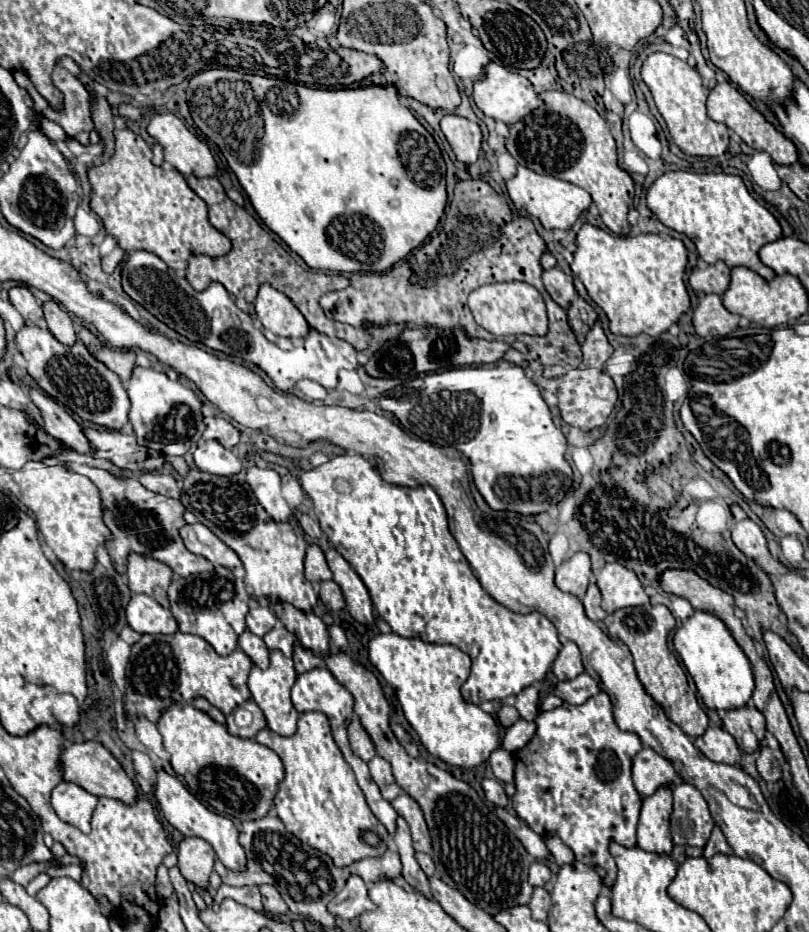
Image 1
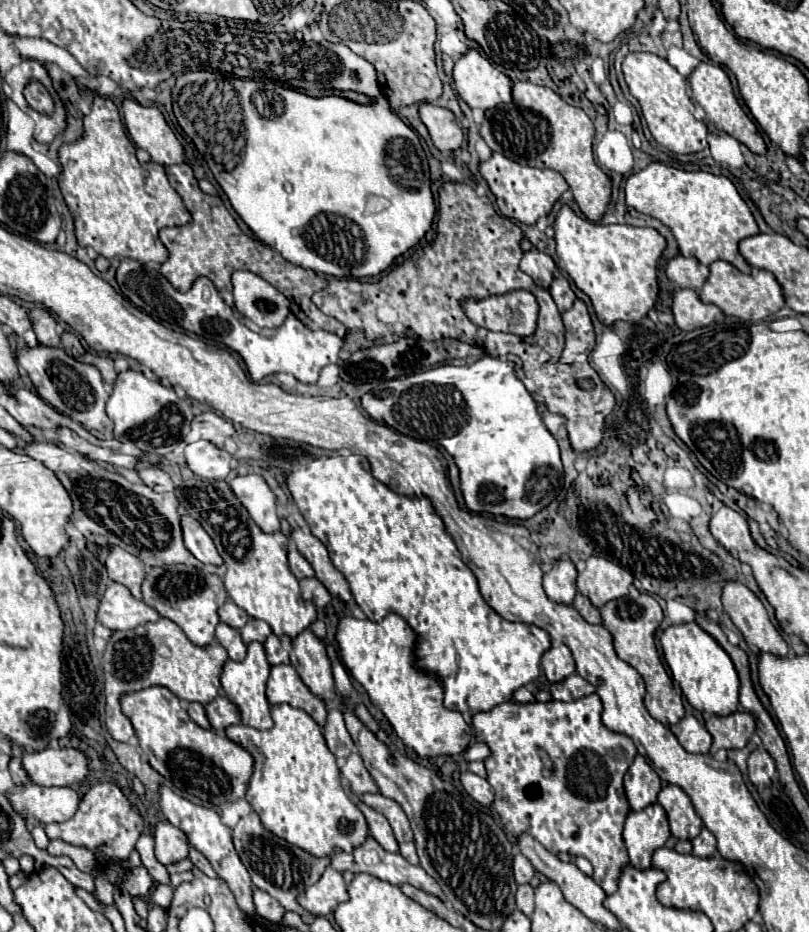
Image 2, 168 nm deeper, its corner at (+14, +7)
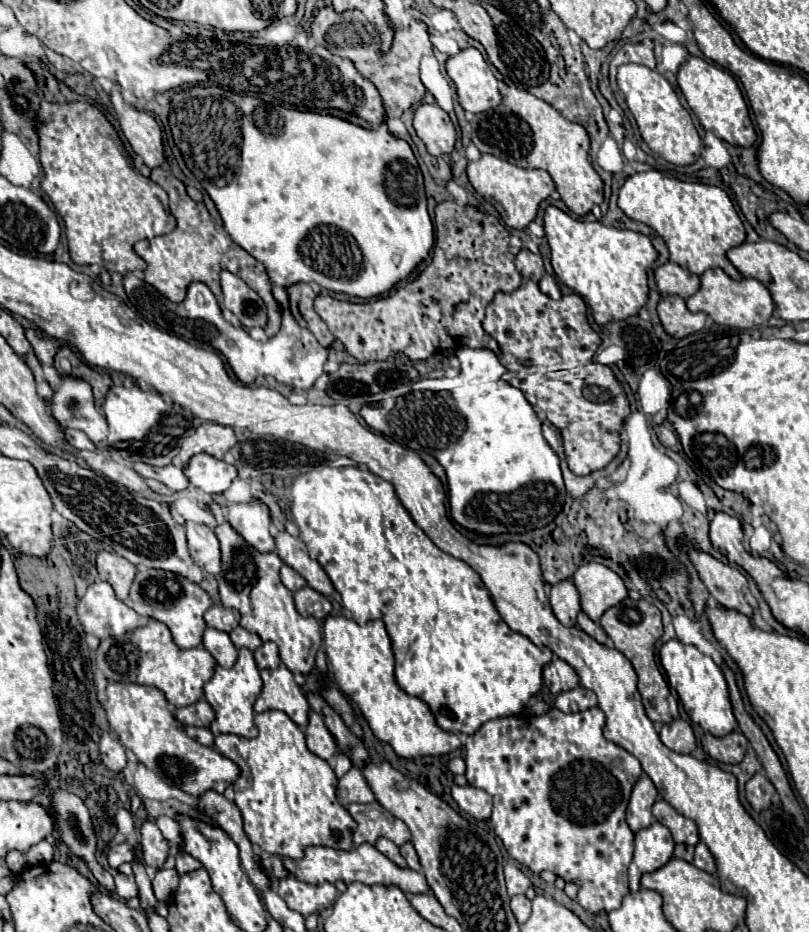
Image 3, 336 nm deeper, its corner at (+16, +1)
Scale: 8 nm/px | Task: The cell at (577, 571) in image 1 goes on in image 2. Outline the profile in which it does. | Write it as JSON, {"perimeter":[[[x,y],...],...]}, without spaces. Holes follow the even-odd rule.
{"perimeter":[[[568,558],[558,560],[554,568],[544,574],[544,590],[552,602],[572,604],[576,596],[576,568]]]}

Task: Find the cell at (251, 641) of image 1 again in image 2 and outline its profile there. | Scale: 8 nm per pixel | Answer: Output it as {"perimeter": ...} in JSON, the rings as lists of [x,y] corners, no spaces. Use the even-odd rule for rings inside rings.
{"perimeter":[[[218,624],[216,626],[216,640],[226,648],[230,660],[244,660],[246,656],[246,646],[240,638],[240,632],[232,626],[226,626],[226,624]]]}

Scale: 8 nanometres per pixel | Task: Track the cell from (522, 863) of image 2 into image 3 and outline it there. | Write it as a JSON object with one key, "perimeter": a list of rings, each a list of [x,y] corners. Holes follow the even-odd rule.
{"perimeter":[[[506,864],[504,866],[504,876],[506,876],[506,886],[508,886],[510,896],[524,894],[532,886],[530,878],[516,864]]]}

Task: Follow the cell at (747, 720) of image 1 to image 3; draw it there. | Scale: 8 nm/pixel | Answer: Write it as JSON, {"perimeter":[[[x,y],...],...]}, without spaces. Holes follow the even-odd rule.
{"perimeter":[[[734,730],[722,738],[706,732],[700,740],[702,748],[716,760],[722,764],[738,764],[742,762],[746,748],[748,748],[748,740],[740,730]]]}

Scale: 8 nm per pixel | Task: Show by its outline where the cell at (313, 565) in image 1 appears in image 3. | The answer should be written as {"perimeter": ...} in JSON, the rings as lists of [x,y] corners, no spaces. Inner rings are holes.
{"perimeter":[[[282,564],[282,568],[280,568],[280,578],[282,578],[284,586],[286,586],[288,590],[292,590],[292,592],[296,592],[298,588],[304,588],[304,586],[306,586],[306,580],[304,580],[294,568],[290,568],[288,564]]]}

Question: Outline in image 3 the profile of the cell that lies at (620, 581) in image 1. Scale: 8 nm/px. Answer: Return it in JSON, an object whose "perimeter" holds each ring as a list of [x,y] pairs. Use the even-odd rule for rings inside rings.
{"perimeter":[[[588,562],[576,570],[572,576],[574,586],[580,592],[580,604],[582,610],[598,622],[600,616],[620,604],[624,598],[628,598],[628,590],[624,586],[624,580],[612,572],[610,568],[598,564],[598,562]]]}

